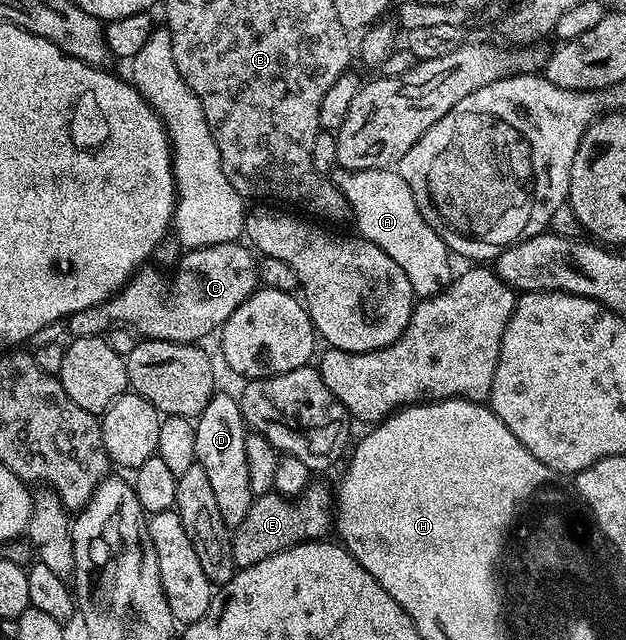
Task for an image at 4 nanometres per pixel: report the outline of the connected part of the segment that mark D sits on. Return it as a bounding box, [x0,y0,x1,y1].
[196,393,256,529]

